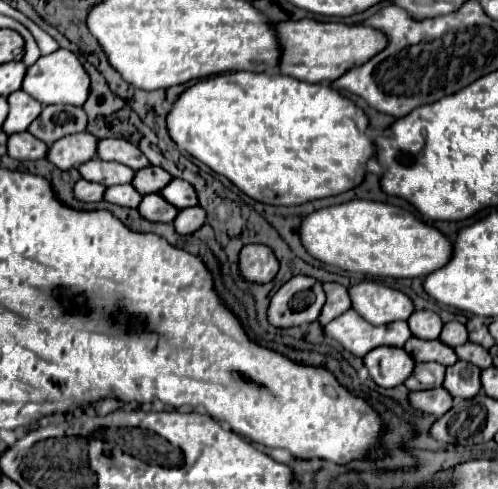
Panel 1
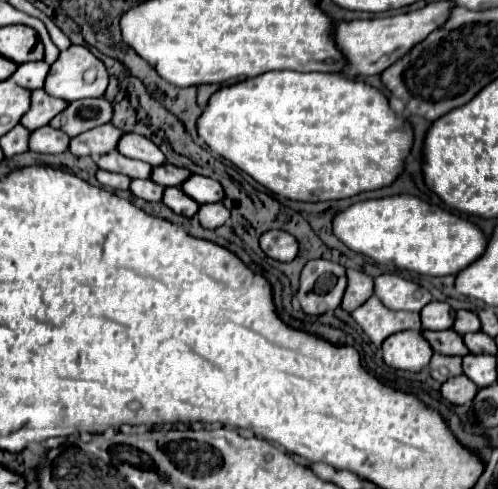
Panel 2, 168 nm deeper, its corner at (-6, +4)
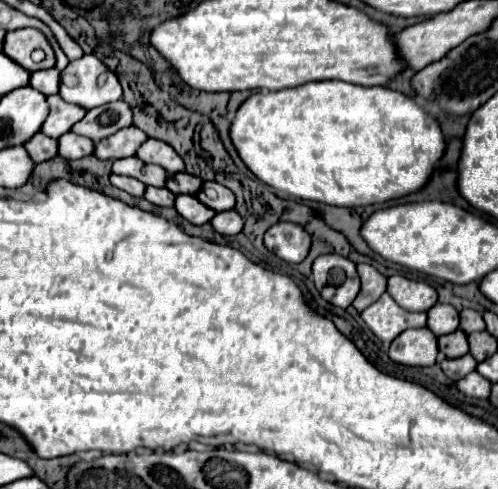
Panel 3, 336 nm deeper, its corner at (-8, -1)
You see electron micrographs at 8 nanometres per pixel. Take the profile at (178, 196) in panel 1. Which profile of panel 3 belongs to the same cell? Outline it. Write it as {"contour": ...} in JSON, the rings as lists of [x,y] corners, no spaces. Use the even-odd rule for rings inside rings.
{"contour":[[[206,181],[196,197],[214,211],[228,211],[228,209],[234,209],[234,205],[236,205],[234,193],[214,181]]]}

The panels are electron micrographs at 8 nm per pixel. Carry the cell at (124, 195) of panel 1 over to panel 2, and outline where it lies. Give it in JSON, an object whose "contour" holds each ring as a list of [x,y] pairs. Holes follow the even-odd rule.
{"contour":[[[132,180],[130,182],[130,194],[148,202],[158,202],[162,198],[164,186],[154,184],[152,180]]]}

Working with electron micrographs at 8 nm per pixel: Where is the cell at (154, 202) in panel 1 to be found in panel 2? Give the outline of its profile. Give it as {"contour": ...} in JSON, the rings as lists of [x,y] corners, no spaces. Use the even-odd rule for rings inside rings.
{"contour":[[[164,188],[162,202],[176,214],[182,216],[194,216],[198,212],[198,202],[194,202],[190,196],[186,196],[180,188]]]}

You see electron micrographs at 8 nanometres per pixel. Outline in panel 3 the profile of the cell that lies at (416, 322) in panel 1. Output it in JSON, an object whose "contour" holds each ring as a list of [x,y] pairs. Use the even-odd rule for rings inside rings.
{"contour":[[[436,303],[428,311],[428,327],[434,335],[444,335],[452,333],[458,329],[458,311],[452,305],[446,303]]]}

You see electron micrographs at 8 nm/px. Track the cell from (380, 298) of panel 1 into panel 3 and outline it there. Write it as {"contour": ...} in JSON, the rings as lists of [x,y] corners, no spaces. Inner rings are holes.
{"contour":[[[392,275],[388,279],[388,293],[406,311],[428,311],[438,301],[436,289],[426,281],[414,281],[402,275]]]}

